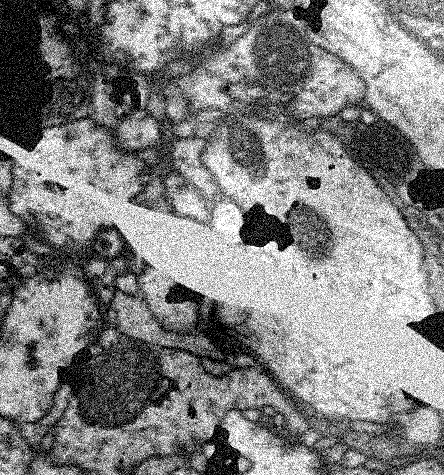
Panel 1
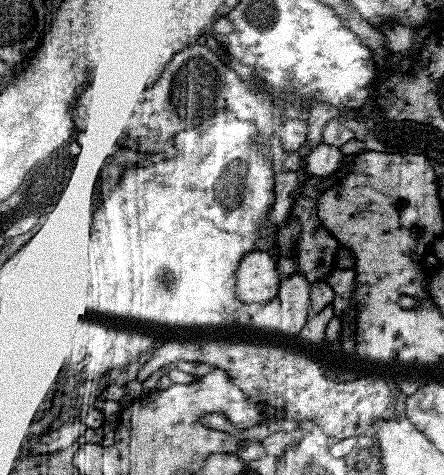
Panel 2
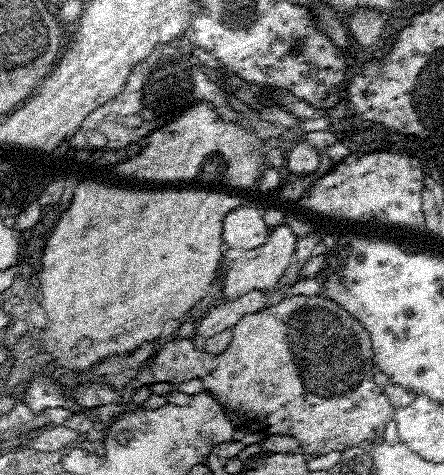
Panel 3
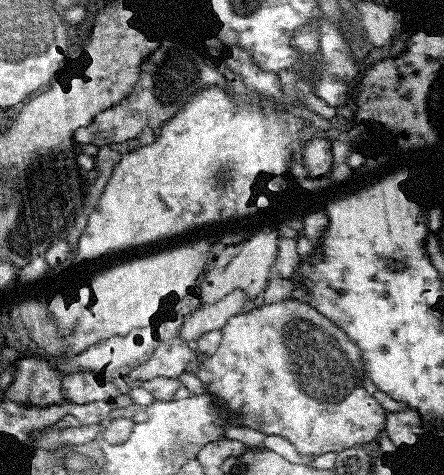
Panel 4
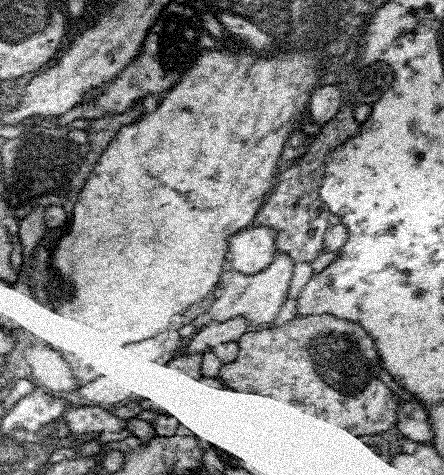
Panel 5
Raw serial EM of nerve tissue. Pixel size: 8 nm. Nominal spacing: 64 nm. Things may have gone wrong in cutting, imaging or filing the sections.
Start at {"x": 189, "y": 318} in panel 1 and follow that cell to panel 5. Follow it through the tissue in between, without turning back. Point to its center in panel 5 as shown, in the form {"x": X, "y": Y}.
{"x": 256, "y": 297}

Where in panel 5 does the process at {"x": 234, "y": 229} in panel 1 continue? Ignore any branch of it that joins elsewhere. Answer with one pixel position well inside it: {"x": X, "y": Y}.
{"x": 250, "y": 250}

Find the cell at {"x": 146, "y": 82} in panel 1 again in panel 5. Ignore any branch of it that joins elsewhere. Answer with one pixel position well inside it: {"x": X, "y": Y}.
{"x": 292, "y": 205}

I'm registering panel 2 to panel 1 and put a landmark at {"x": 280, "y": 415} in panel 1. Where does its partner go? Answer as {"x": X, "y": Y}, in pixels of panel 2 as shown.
{"x": 164, "y": 365}

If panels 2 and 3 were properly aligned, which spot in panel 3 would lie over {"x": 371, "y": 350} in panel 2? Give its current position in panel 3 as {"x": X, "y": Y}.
{"x": 367, "y": 283}

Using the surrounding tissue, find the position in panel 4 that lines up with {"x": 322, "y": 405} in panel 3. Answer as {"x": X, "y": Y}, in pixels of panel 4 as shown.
{"x": 314, "y": 405}

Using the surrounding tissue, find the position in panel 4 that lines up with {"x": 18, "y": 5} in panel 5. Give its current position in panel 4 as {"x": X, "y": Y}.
{"x": 18, "y": 21}

